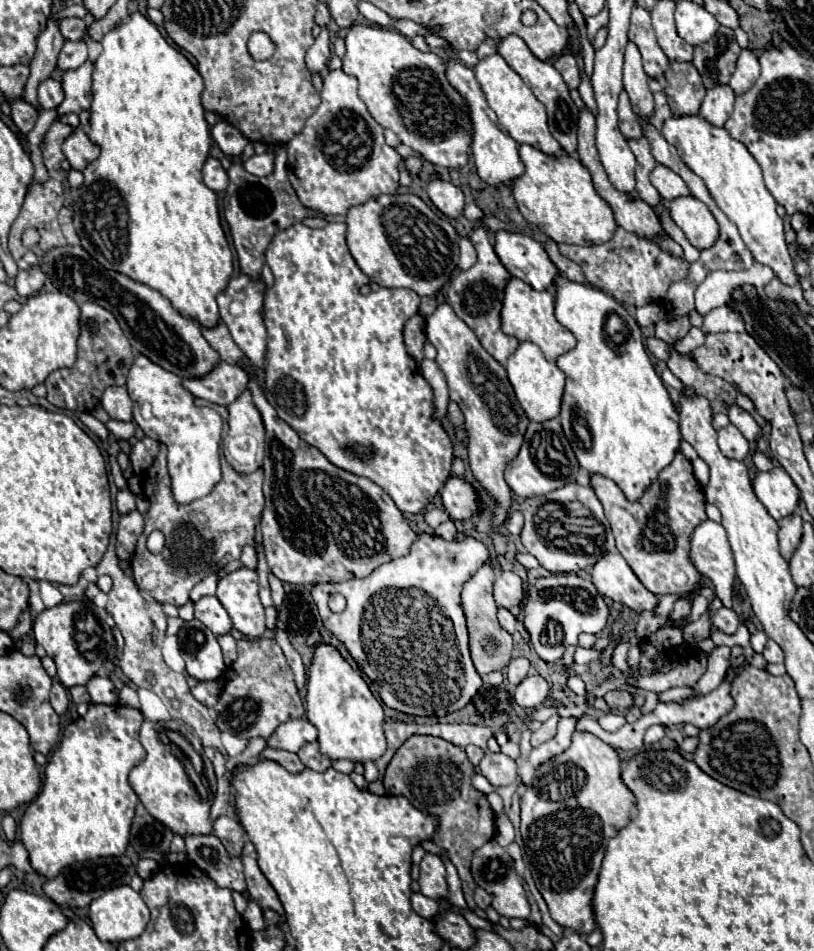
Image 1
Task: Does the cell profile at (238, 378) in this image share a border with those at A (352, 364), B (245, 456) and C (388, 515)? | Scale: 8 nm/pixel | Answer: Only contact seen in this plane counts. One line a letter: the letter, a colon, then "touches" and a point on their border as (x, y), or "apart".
A: apart
B: touches (237, 398)
C: touches (241, 368)

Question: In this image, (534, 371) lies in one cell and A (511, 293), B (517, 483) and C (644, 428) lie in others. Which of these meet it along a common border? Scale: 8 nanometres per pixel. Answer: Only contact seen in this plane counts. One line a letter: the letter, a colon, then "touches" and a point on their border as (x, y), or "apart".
A: touches (539, 348)
B: touches (544, 420)
C: touches (563, 387)

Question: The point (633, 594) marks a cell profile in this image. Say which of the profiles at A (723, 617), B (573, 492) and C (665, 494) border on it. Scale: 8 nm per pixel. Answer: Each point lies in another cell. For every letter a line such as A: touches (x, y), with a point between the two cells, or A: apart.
A: apart
B: touches (599, 558)
C: touches (635, 575)

